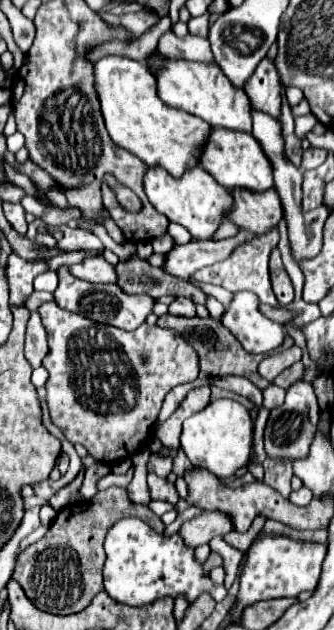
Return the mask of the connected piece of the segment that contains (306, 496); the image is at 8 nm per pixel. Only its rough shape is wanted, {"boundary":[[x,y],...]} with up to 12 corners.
{"boundary":[[305,486],[291,492],[289,502],[307,506],[313,500],[313,492]]}

